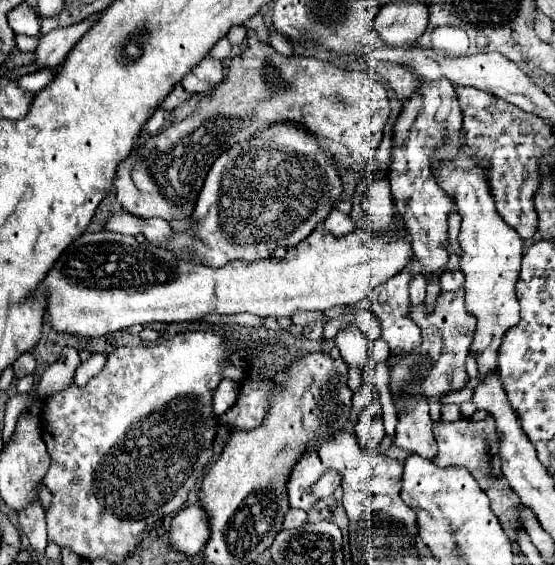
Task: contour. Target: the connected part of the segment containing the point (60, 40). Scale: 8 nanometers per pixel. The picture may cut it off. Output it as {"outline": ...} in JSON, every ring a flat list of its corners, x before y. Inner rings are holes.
{"outline":[[97,16,85,18,85,22,77,22,69,28,57,28,49,34,43,34,37,46,37,64,41,68,57,68,63,64,71,48,85,36,85,32,95,24]]}

